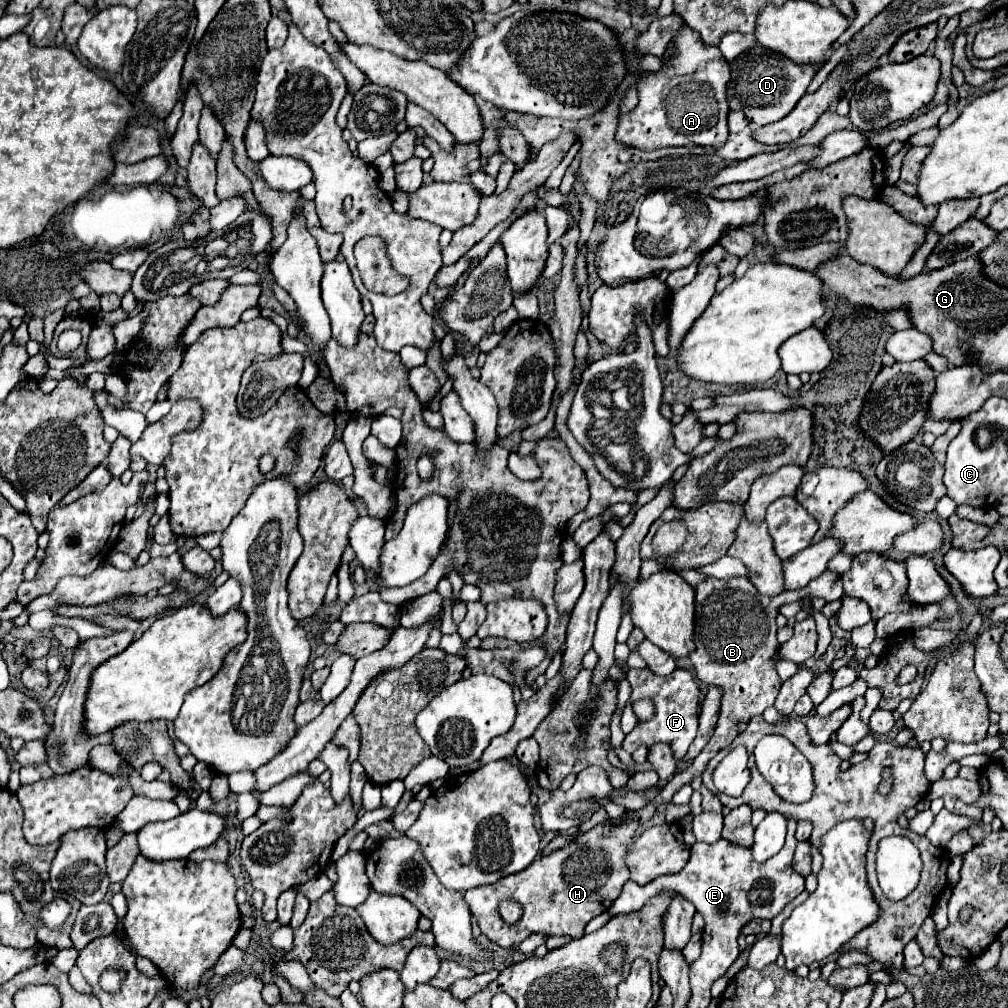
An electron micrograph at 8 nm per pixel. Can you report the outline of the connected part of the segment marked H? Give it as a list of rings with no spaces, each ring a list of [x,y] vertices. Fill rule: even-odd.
[[[608,821],[586,833],[580,833],[576,841],[566,845],[564,849],[558,849],[548,857],[536,857],[536,861],[532,861],[528,869],[516,875],[508,875],[492,885],[468,889],[464,893],[464,901],[470,913],[478,919],[480,931],[500,947],[516,949],[532,933],[540,933],[546,937],[568,935],[572,939],[580,939],[588,921],[610,909],[624,883],[630,879],[626,853],[630,843],[634,841],[634,835],[636,821],[630,821],[628,825],[616,825]],[[506,899],[522,905],[522,917],[514,925],[504,923],[498,911],[498,905]]]

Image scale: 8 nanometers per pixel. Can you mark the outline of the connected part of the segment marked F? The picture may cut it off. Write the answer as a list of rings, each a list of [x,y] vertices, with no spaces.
[[[648,667],[646,669],[628,669],[626,679],[632,685],[630,703],[636,703],[644,697],[652,699],[654,703],[654,715],[648,721],[638,721],[638,725],[626,735],[624,739],[624,751],[634,753],[642,743],[646,747],[652,747],[656,743],[670,745],[674,759],[682,759],[690,747],[690,743],[696,737],[698,729],[698,701],[700,701],[700,689],[694,679],[694,675],[686,669],[674,669],[670,675],[660,677],[654,675]]]

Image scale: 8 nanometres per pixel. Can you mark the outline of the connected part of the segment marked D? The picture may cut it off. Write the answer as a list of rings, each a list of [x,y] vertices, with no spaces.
[[[760,45],[736,57],[730,67],[732,67],[732,81],[728,85],[730,109],[742,109],[748,121],[760,127],[788,115],[800,101],[800,97],[806,93],[806,87],[816,73],[812,65],[796,65],[782,57],[780,53],[774,53]]]

